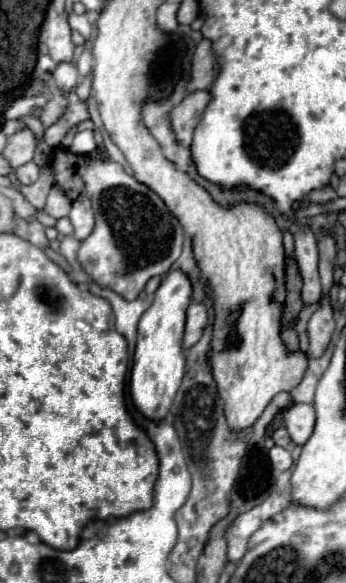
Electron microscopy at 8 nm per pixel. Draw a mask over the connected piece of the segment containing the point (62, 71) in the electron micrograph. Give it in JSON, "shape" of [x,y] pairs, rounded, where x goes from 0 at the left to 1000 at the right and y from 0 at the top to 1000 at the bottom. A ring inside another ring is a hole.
{"shape":[[[171,108],[165,118],[153,122],[159,142],[165,149],[194,160],[199,153],[211,153],[223,146],[223,115],[211,108]]]}

